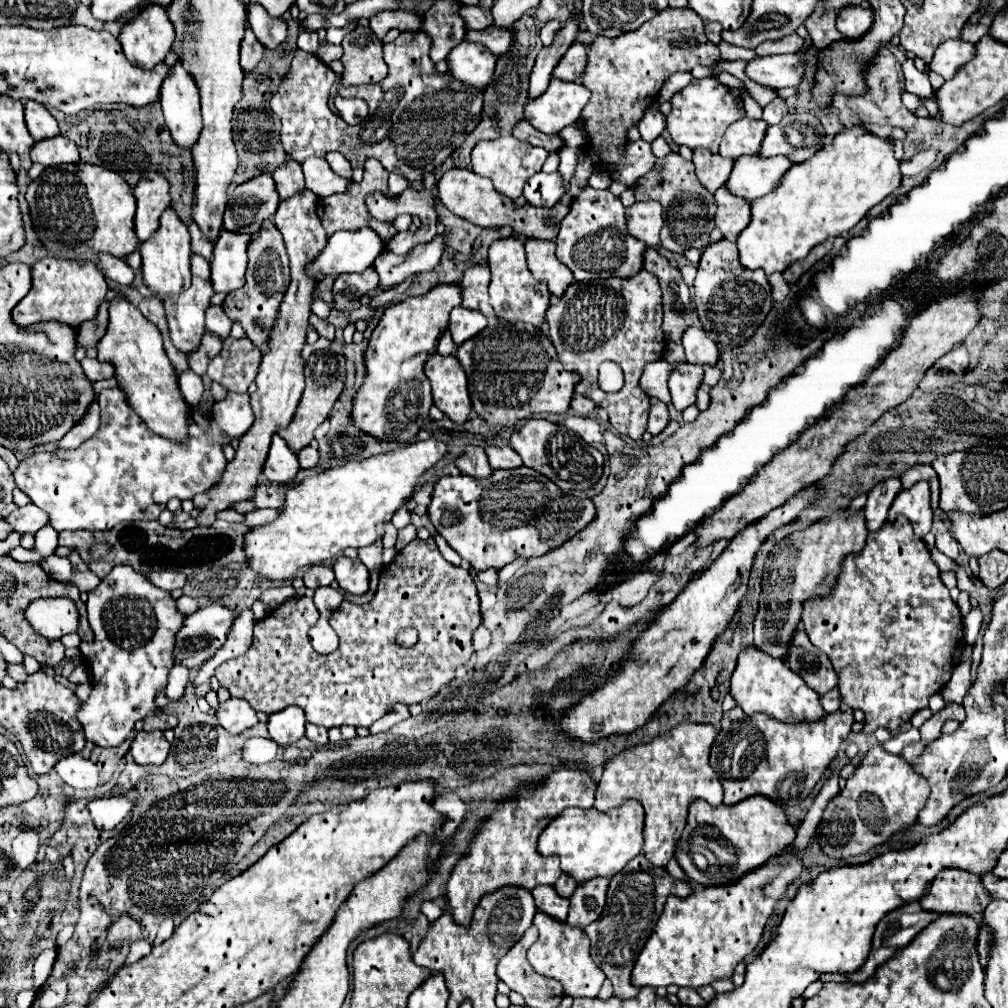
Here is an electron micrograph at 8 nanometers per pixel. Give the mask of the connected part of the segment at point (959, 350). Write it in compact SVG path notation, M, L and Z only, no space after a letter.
M958 344L950 354L946 354L942 360L938 360L934 364L936 370L950 372L950 374L954 374L958 378L964 374L966 366L968 366L968 352L966 352L966 348L962 344Z

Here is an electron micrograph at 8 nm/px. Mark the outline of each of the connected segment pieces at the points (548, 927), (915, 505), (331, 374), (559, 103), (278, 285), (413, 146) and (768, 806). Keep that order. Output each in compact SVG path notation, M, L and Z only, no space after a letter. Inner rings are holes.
M536 912L534 916L534 926L540 932L540 938L536 940L536 944L532 944L532 948L528 950L528 962L530 966L548 978L556 978L562 982L564 986L564 994L578 998L578 996L586 996L586 998L594 998L598 996L602 982L604 982L604 972L600 970L600 966L596 966L596 962L590 956L590 940L584 934L584 928L580 926L570 926L568 922L556 920L544 912Z
M920 480L908 490L900 490L900 494L894 498L894 504L888 512L888 520L896 520L898 516L906 516L916 536L924 538L922 534L930 532L932 526L932 506L930 506L930 484Z
M332 348L312 352L310 358L306 360L306 366L304 366L304 380L306 380L306 388L304 388L304 394L298 402L298 408L294 412L292 422L286 428L278 430L278 434L286 440L286 444L292 452L298 452L312 442L314 430L328 418L332 406L336 404L336 400L338 400L338 396L344 388L344 380L346 380L346 376L344 376L344 356L340 352L334 352Z
M552 78L544 94L526 102L526 120L544 134L556 134L580 118L590 92L582 84Z
M266 220L266 222L262 222L262 228L256 234L252 234L252 242L248 246L246 284L240 290L230 292L224 300L224 310L226 310L228 318L240 322L246 336L256 346L262 346L268 340L268 332L278 314L278 306L284 298L284 292L288 290L288 282L290 282L290 268L288 268L288 254L286 254L282 234L278 232L278 228L274 226L272 220ZM254 320L258 320L264 326L264 330L254 328L252 326Z
M402 32L394 42L384 44L384 60L388 64L388 76L372 86L342 86L341 76L337 76L329 66L325 65L316 54L308 54L304 50L296 50L288 74L280 80L278 92L272 96L272 112L280 118L282 130L280 140L286 150L296 162L304 162L310 156L324 158L328 152L336 150L340 152L354 170L352 180L362 180L362 168L368 158L376 158L384 164L388 172L402 174L408 178L410 186L420 188L420 178L426 170L436 170L456 146L464 142L468 132L476 128L480 122L480 110L482 110L482 90L472 90L470 86L464 86L462 82L456 82L448 72L438 74L434 70L434 64L428 56L430 42L428 34L420 32ZM336 84L336 90L342 98L362 98L368 102L370 114L366 120L362 120L356 126L350 126L342 120L340 114L332 112L328 106L330 90Z
M748 796L734 806L710 806L706 800L694 800L688 806L684 832L676 842L676 860L690 880L702 886L720 886L784 852L794 838L796 830L786 820L782 806L766 796Z

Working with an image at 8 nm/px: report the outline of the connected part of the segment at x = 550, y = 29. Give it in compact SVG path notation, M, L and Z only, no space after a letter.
M550 20L546 22L542 28L540 28L540 40L544 46L550 46L552 40L554 40L554 34L562 28L562 22L560 20Z

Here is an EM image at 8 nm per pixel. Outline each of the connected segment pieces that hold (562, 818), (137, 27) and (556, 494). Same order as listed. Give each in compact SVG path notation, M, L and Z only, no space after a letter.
M634 798L606 812L600 812L596 808L566 808L544 828L538 838L538 850L544 856L556 854L562 862L562 870L576 878L576 882L586 882L596 876L610 878L642 852L642 830L644 808Z
M152 4L122 28L120 44L132 64L144 70L154 70L164 62L174 38L176 32L166 10Z
M520 466L512 470L492 470L488 478L472 478L468 474L442 476L434 484L432 502L428 506L428 516L440 536L466 560L474 570L504 568L516 556L540 556L552 550L552 546L564 544L594 518L592 500L584 492L564 494L550 478L544 478L532 468Z

